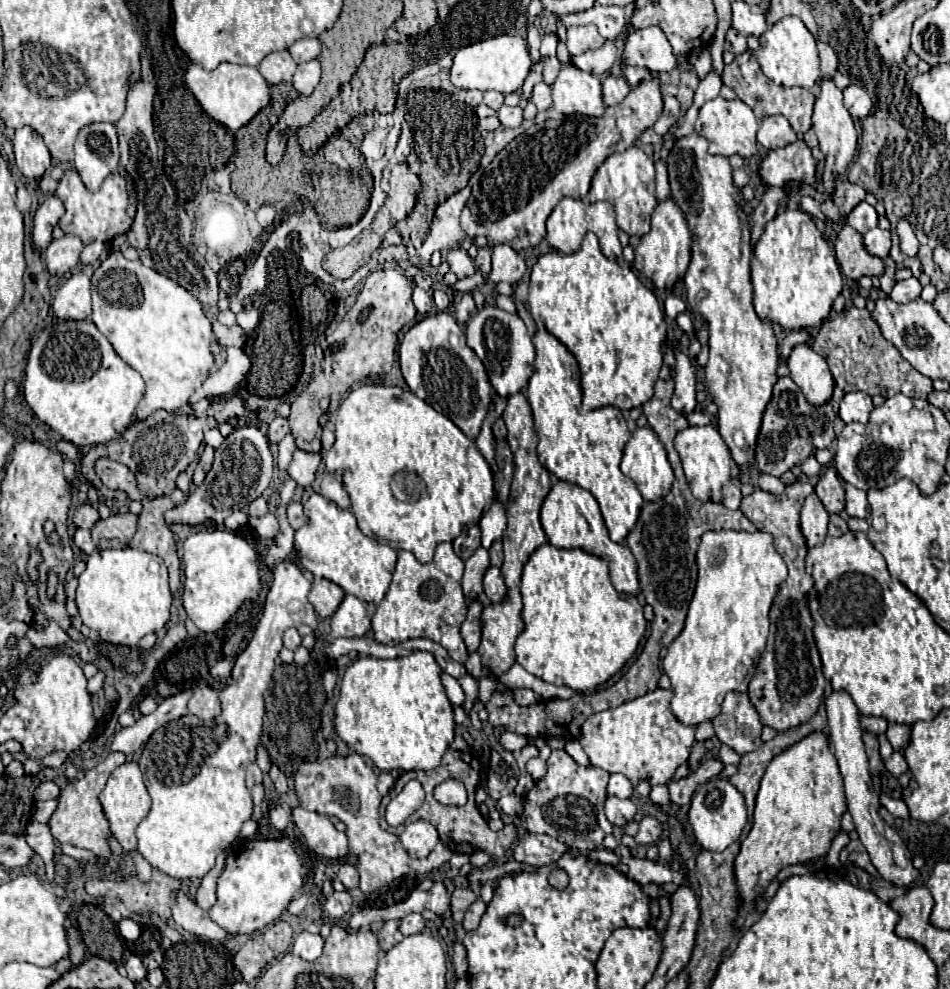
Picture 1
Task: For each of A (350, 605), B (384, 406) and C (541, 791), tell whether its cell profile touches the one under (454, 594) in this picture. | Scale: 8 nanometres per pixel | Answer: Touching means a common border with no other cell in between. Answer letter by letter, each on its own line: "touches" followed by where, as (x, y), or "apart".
A: touches (372, 618)
B: touches (419, 560)
C: apart

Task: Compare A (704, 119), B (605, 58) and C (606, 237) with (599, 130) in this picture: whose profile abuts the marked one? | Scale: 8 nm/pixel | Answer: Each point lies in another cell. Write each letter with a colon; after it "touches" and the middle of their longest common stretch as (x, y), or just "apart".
A: apart
B: apart
C: touches (553, 209)

